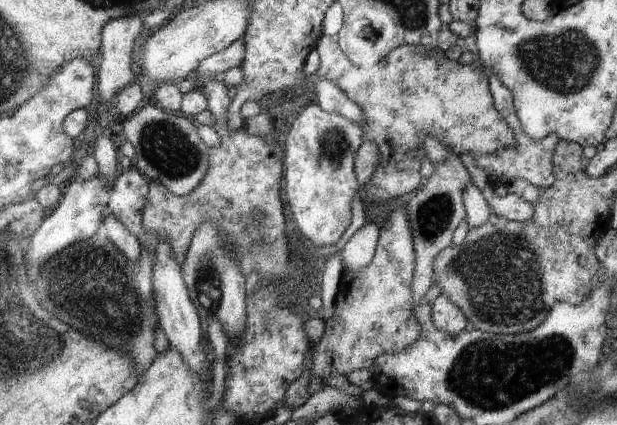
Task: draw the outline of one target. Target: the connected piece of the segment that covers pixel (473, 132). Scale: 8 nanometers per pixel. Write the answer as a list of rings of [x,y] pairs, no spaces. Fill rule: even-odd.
[[[322,35],[319,38],[316,49],[320,56],[317,76],[319,79],[333,82],[349,100],[362,108],[364,119],[359,126],[363,129],[364,141],[373,142],[379,152],[377,168],[371,180],[360,192],[365,206],[365,216],[367,215],[366,223],[373,222],[379,226],[379,222],[385,221],[388,214],[385,204],[389,200],[415,192],[421,186],[423,177],[419,171],[423,159],[426,158],[423,141],[427,136],[433,136],[449,151],[459,156],[463,153],[474,157],[492,155],[497,151],[516,146],[514,132],[502,117],[499,104],[493,100],[488,78],[483,72],[485,66],[477,60],[471,65],[463,65],[458,61],[447,59],[444,53],[437,49],[425,50],[420,46],[401,45],[372,67],[362,68],[355,66],[339,48],[337,41],[331,39],[329,35]]]

